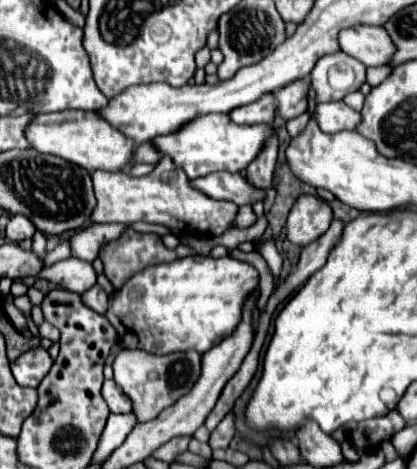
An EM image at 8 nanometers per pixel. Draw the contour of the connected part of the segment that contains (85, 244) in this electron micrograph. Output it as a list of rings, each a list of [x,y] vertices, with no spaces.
[[[92,223],[88,225],[86,229],[78,231],[72,239],[70,239],[70,251],[72,251],[72,257],[76,259],[82,259],[82,261],[92,261],[100,249],[102,243],[106,243],[108,239],[116,239],[126,227],[122,225],[98,225],[98,223]]]

